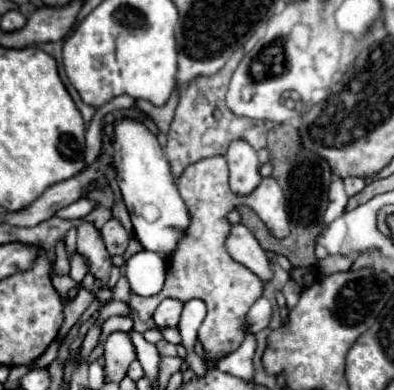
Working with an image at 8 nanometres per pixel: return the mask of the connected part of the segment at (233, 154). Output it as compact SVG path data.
M233 140L225 158L229 164L231 190L239 194L251 192L261 180L261 164L257 160L257 152L253 150L253 146L247 140Z

